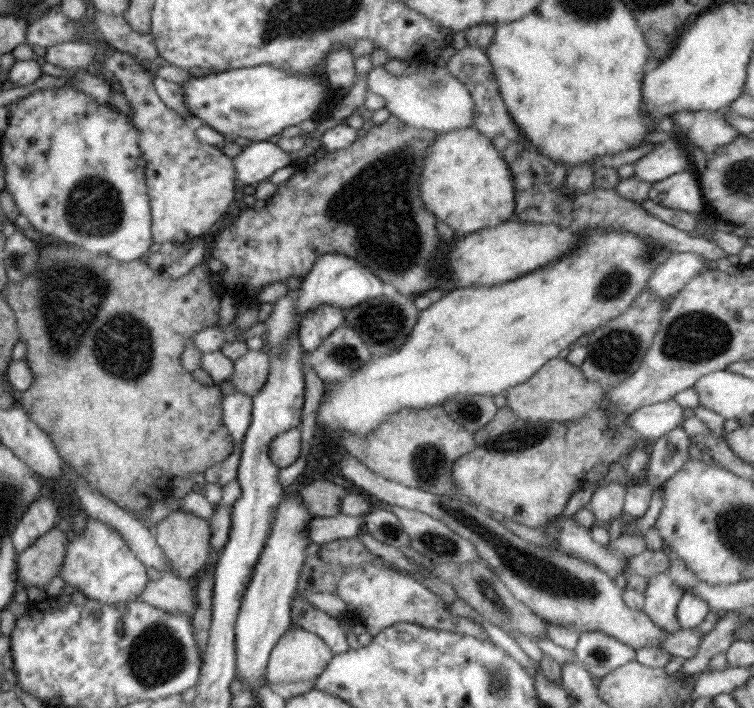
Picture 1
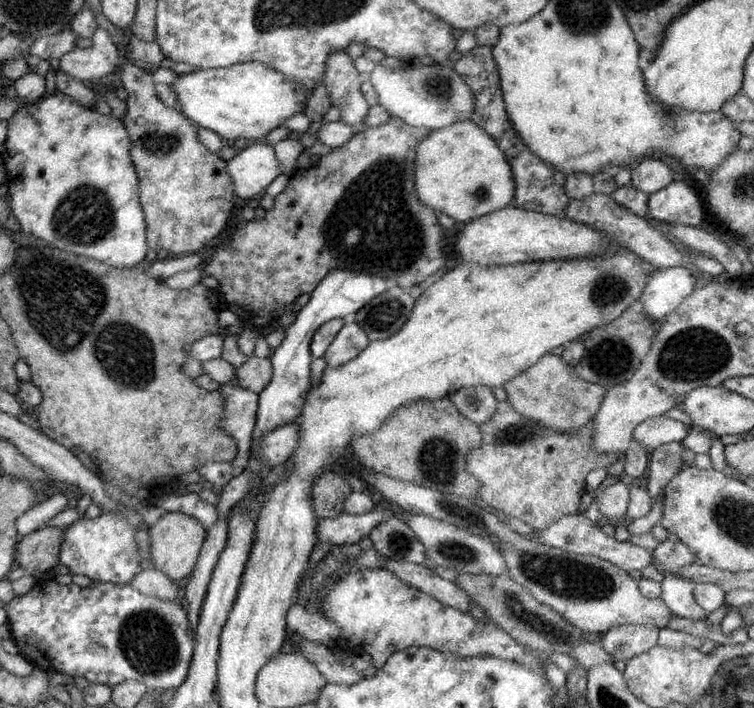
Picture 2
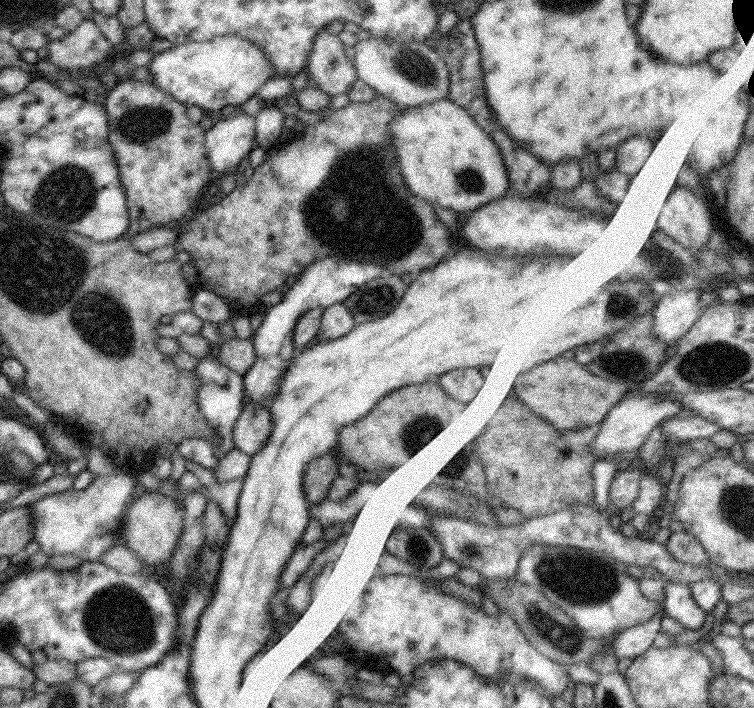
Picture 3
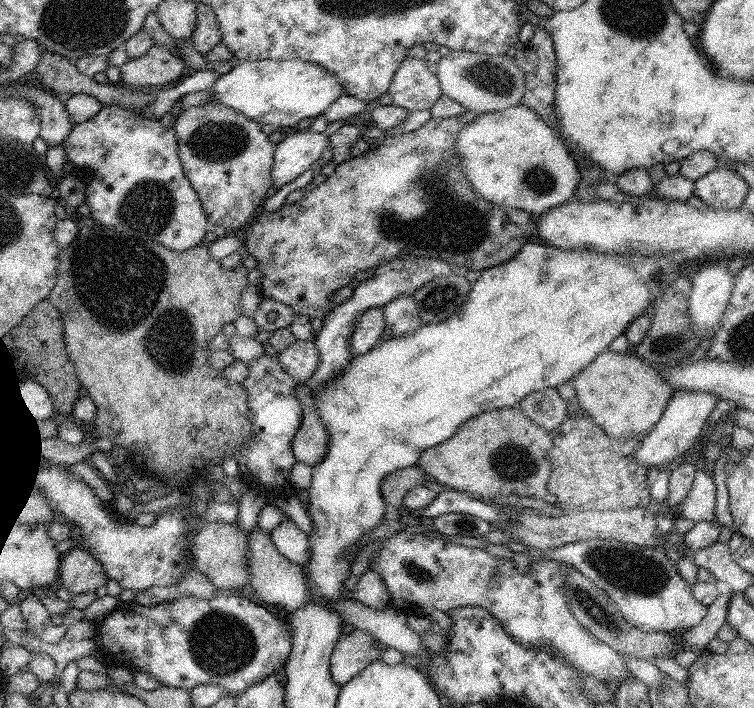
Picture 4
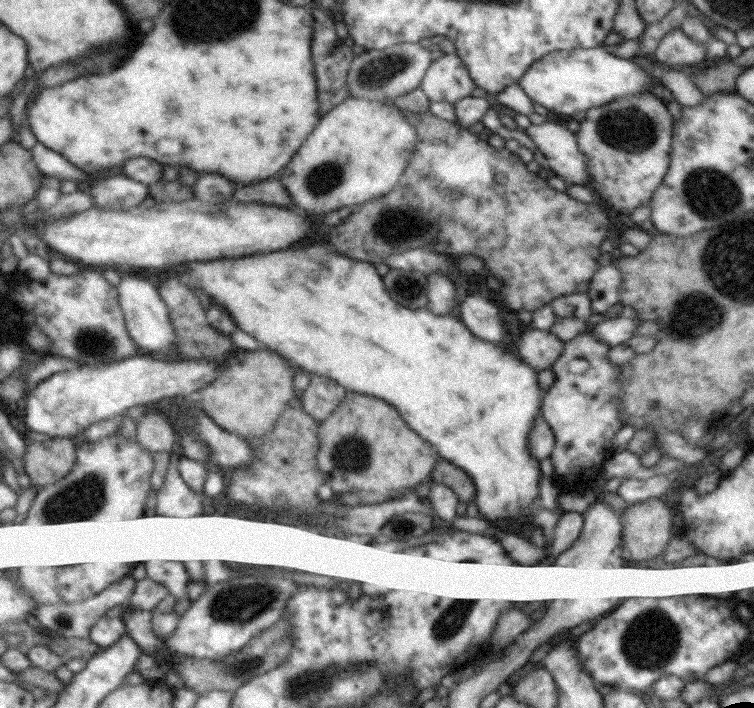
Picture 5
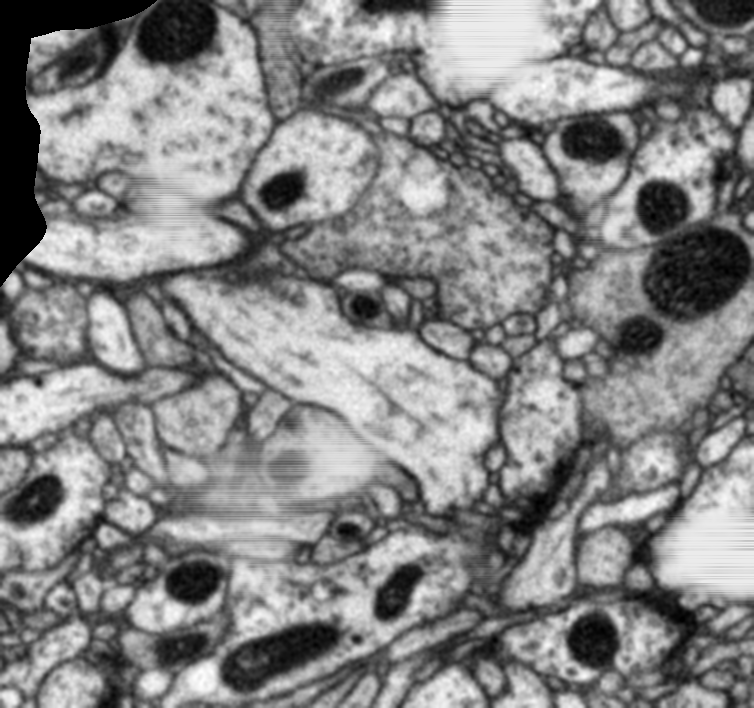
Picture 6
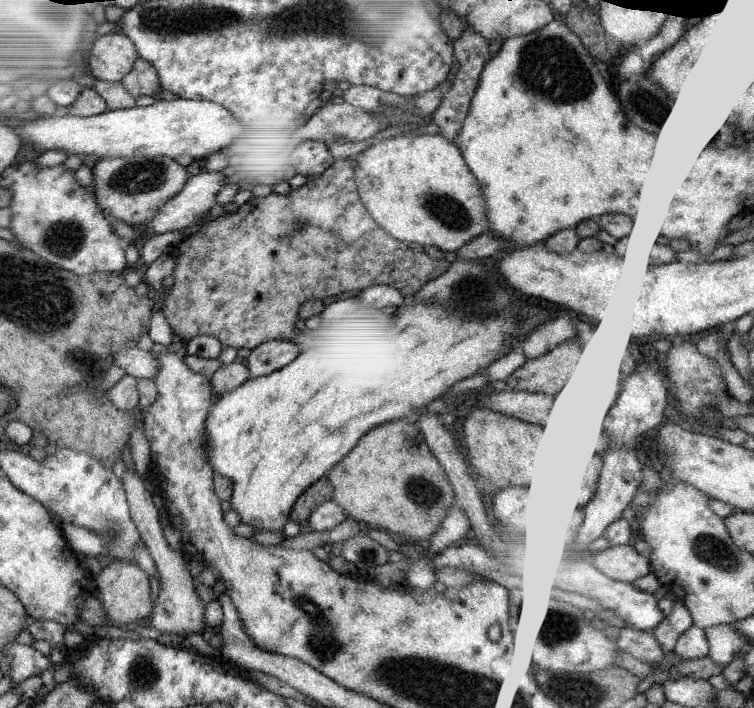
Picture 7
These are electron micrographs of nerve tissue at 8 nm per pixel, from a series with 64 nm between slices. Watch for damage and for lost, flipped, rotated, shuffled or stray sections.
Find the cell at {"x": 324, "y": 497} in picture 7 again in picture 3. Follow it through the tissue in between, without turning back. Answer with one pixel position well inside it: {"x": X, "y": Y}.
{"x": 317, "y": 480}

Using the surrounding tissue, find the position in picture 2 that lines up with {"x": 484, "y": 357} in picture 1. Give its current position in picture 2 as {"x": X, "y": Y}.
{"x": 478, "y": 341}

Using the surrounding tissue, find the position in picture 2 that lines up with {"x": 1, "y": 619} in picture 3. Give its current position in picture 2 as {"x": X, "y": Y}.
{"x": 37, "y": 637}

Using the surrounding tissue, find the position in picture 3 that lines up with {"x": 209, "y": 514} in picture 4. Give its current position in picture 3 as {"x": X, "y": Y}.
{"x": 144, "y": 488}

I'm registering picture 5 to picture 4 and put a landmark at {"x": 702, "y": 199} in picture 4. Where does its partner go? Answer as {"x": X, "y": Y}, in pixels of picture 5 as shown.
{"x": 136, "y": 202}

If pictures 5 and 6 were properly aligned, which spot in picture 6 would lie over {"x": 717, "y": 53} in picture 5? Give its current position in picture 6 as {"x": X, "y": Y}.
{"x": 696, "y": 60}

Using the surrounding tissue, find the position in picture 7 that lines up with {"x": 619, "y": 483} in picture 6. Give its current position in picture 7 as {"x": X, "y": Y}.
{"x": 116, "y": 514}

